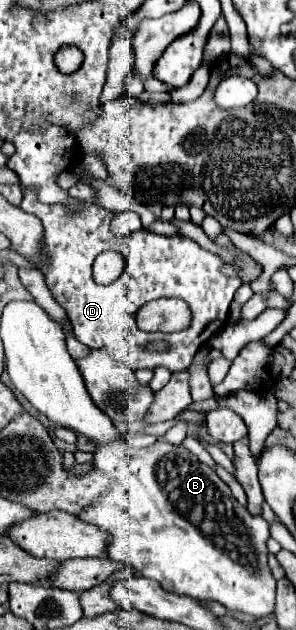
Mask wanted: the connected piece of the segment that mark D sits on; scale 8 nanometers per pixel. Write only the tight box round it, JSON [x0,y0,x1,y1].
[21,184,241,372]

